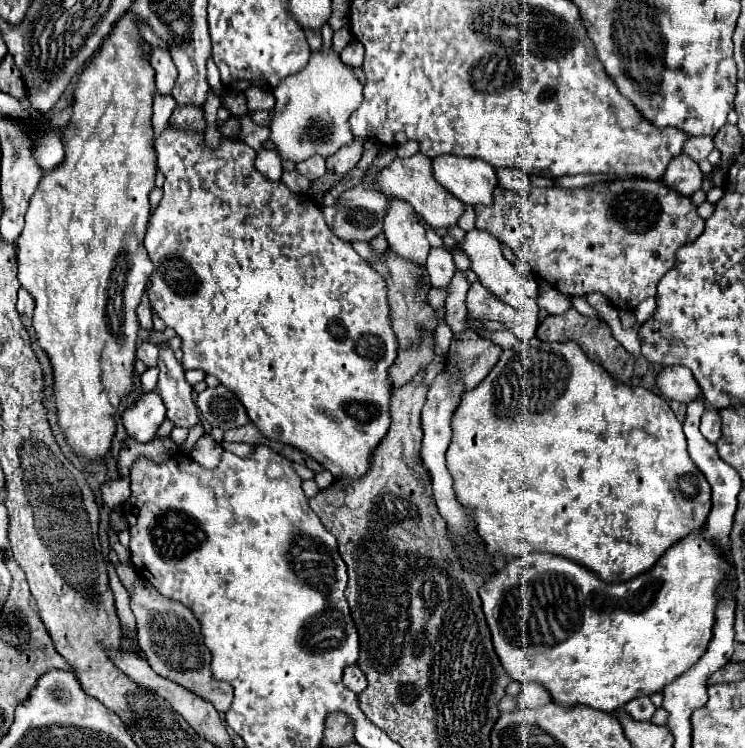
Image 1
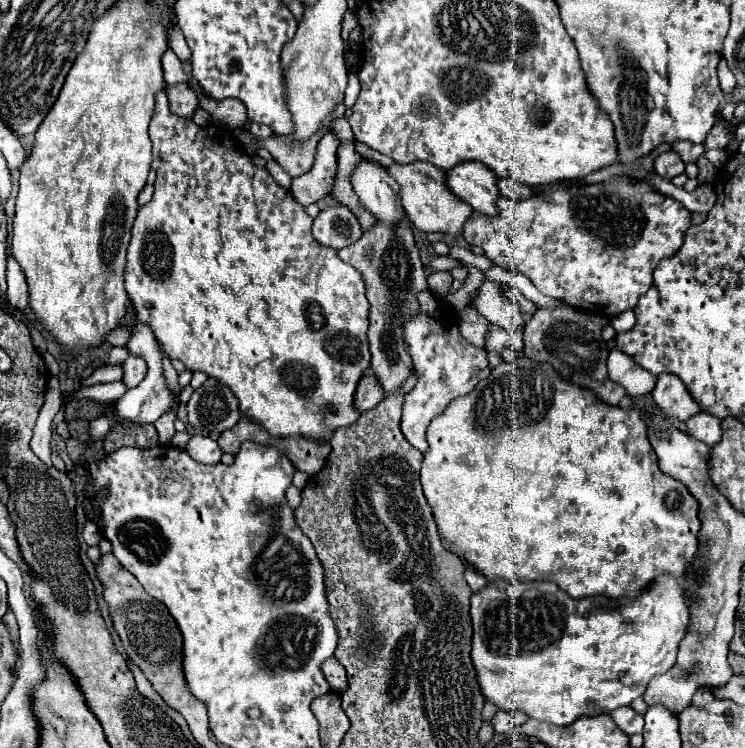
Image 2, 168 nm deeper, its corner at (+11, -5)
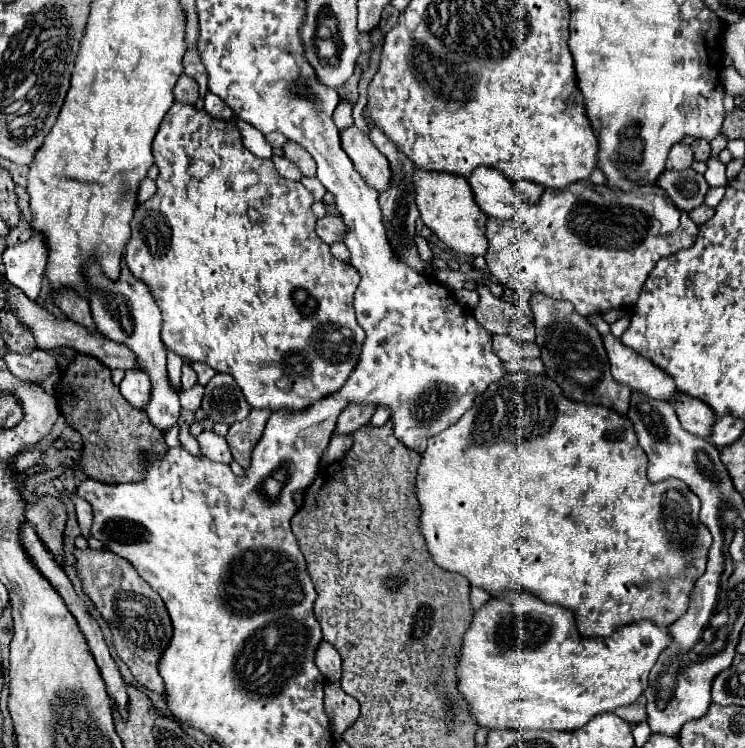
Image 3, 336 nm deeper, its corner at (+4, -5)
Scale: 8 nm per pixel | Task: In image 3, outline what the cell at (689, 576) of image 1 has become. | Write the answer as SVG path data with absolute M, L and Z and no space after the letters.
M509 590L509 592L503 592L503 594L505 596L501 596L501 598L491 598L489 602L485 602L475 612L475 618L471 622L471 628L467 630L467 638L463 638L463 662L459 664L459 690L463 692L465 700L469 700L471 714L475 716L477 724L479 726L485 726L489 730L497 730L497 728L513 728L517 732L523 732L523 730L579 730L591 718L595 718L597 714L613 712L619 706L633 704L645 692L645 688L647 688L647 676L649 676L651 668L655 666L657 658L671 644L669 628L657 626L651 620L639 620L639 622L633 622L633 624L619 626L609 638L587 638L587 636L581 636L579 634L579 630L577 630L577 618L575 618L573 610L563 608L559 604L547 604L541 598L537 598L535 594L531 594L531 592Z

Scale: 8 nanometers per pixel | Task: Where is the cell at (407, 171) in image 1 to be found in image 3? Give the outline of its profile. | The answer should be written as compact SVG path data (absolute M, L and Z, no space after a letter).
M415 170L413 172L415 184L415 202L421 212L421 220L427 228L431 228L447 248L471 256L483 256L487 252L487 238L485 238L485 220L487 214L473 200L473 192L467 184L467 178L449 174L449 172L427 172Z

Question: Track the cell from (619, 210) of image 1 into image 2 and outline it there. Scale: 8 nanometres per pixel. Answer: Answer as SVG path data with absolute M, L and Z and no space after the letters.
M596 182L574 188L552 186L520 202L500 196L498 216L474 212L464 224L464 240L470 246L480 246L492 264L530 278L544 296L578 310L614 318L624 310L634 310L638 298L652 286L654 268L662 258L674 256L680 250L690 224L690 212L670 196L662 204L650 206L642 200L640 184Z

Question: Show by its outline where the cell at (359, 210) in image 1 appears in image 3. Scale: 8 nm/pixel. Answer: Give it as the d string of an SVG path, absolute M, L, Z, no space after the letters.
M327 214L325 218L317 220L317 236L325 240L325 244L335 244L335 242L343 242L345 236L345 224L341 216L333 216Z

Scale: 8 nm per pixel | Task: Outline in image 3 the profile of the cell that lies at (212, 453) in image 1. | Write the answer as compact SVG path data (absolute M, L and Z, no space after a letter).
M203 430L203 432L197 436L197 442L199 442L201 454L207 456L209 460L223 462L223 464L229 464L229 462L233 460L225 438L223 438L223 436L217 436L213 430Z

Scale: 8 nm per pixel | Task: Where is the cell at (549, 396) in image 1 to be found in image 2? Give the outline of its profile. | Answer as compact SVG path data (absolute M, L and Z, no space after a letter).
M522 358L520 364L502 362L470 394L466 394L464 398L456 398L438 418L432 420L426 432L426 442L428 452L422 460L420 482L424 496L432 508L438 534L442 540L450 544L452 552L456 552L462 560L472 564L472 568L476 568L476 572L480 572L488 582L496 578L506 578L510 582L548 580L558 584L558 588L572 598L632 598L644 592L660 574L672 574L676 578L684 576L688 564L692 564L692 556L698 550L698 502L696 498L692 498L692 494L680 480L674 480L672 476L660 472L656 454L646 438L644 416L636 410L606 406L590 390L570 386L568 382L564 382L550 364L540 364L530 358Z

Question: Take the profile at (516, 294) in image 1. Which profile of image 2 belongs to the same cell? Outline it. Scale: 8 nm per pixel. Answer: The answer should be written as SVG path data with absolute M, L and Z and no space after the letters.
M484 280L480 292L476 294L474 306L488 322L504 328L506 332L524 328L524 318L520 314L520 308L502 294L502 290L496 282Z

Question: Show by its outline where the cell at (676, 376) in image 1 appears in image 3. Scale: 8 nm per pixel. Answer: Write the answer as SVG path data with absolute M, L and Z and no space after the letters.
M675 394L673 400L669 400L669 404L675 408L681 426L695 434L695 436L709 436L711 434L711 424L715 422L715 412L711 410L709 404L703 404L703 400L699 398L691 398L691 396L683 396L683 394Z

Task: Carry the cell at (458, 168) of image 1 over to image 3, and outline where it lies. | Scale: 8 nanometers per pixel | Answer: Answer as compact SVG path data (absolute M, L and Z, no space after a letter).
M479 166L467 180L475 194L475 202L491 218L507 220L521 204L519 196L513 192L513 184L495 168Z

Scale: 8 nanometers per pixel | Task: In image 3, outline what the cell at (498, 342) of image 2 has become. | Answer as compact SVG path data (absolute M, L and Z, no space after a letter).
M505 336L505 338L493 338L493 352L503 360L523 360L523 358L529 358L523 350L523 346L519 342L515 342L511 336Z

